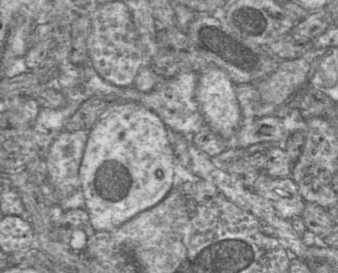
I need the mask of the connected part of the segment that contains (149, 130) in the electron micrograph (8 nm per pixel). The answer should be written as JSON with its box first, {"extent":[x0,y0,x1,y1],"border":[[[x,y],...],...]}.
{"extent":[79,102,175,232],"border":[[[121,102],[119,105],[109,108],[89,130],[87,143],[79,167],[80,189],[84,196],[84,208],[88,212],[91,225],[95,231],[111,232],[142,211],[150,209],[161,202],[173,188],[174,168],[175,155],[168,140],[167,127],[155,112],[136,102]]]}

